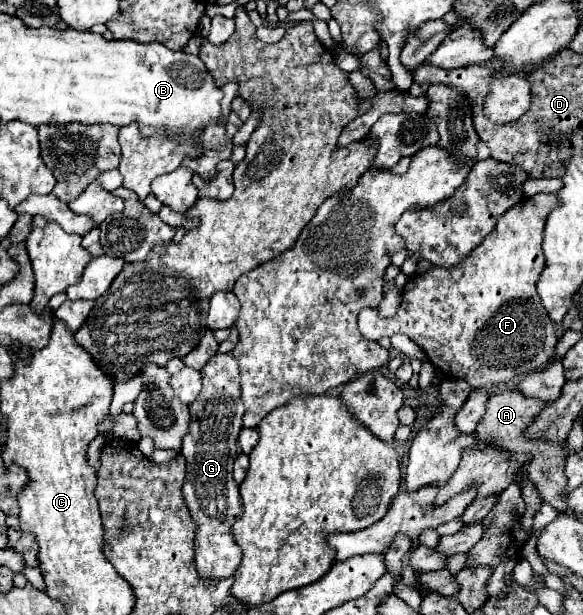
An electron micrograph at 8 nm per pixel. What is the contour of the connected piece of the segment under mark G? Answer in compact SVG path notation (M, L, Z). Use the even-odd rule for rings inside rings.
M232 352L216 354L200 370L202 392L190 404L190 430L182 442L182 454L186 458L186 482L184 482L184 502L190 510L192 520L198 524L194 552L196 570L200 578L220 580L234 576L242 560L242 550L234 542L230 532L232 524L242 514L242 502L238 494L238 484L232 478L232 462L242 452L238 444L238 434L242 428L244 404L240 400L240 372Z

